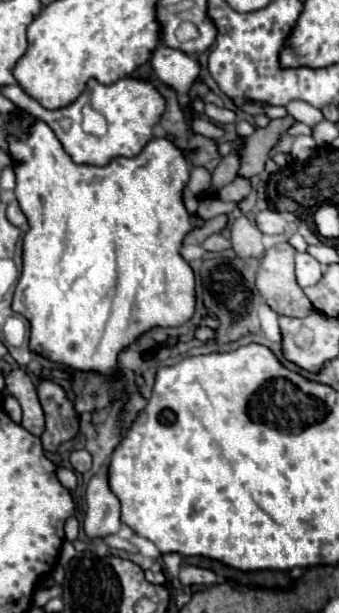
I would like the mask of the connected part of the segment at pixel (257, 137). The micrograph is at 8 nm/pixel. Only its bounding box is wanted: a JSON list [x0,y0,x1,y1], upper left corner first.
[239,117,295,179]

